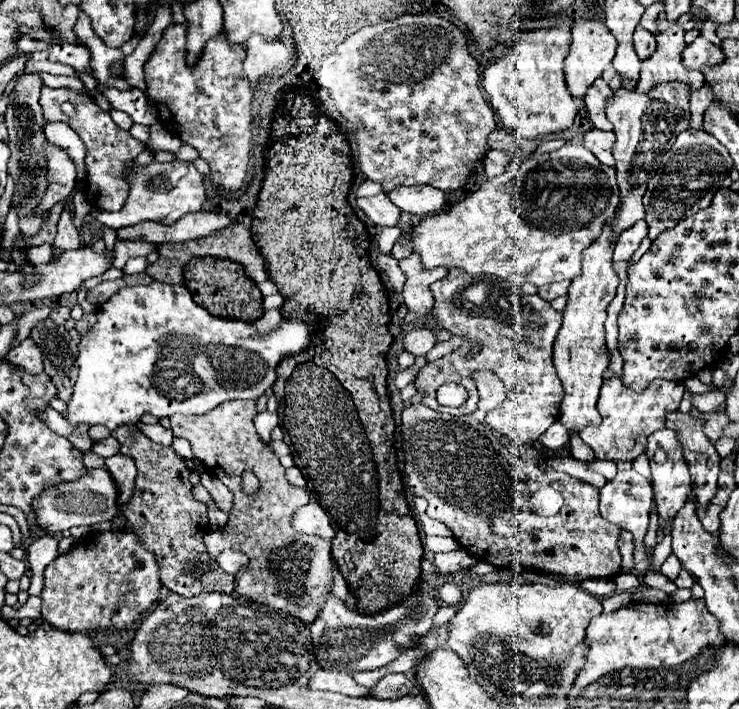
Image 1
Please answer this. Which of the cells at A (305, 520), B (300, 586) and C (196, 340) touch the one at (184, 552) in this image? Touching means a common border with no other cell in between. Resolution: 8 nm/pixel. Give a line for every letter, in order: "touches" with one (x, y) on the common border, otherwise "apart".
A: apart
B: touches (206, 547)
C: touches (123, 424)

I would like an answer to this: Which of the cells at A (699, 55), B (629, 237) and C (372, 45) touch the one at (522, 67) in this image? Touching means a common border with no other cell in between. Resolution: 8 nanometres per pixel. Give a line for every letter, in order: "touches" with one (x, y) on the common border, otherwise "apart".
A: apart
B: apart
C: touches (486, 97)

